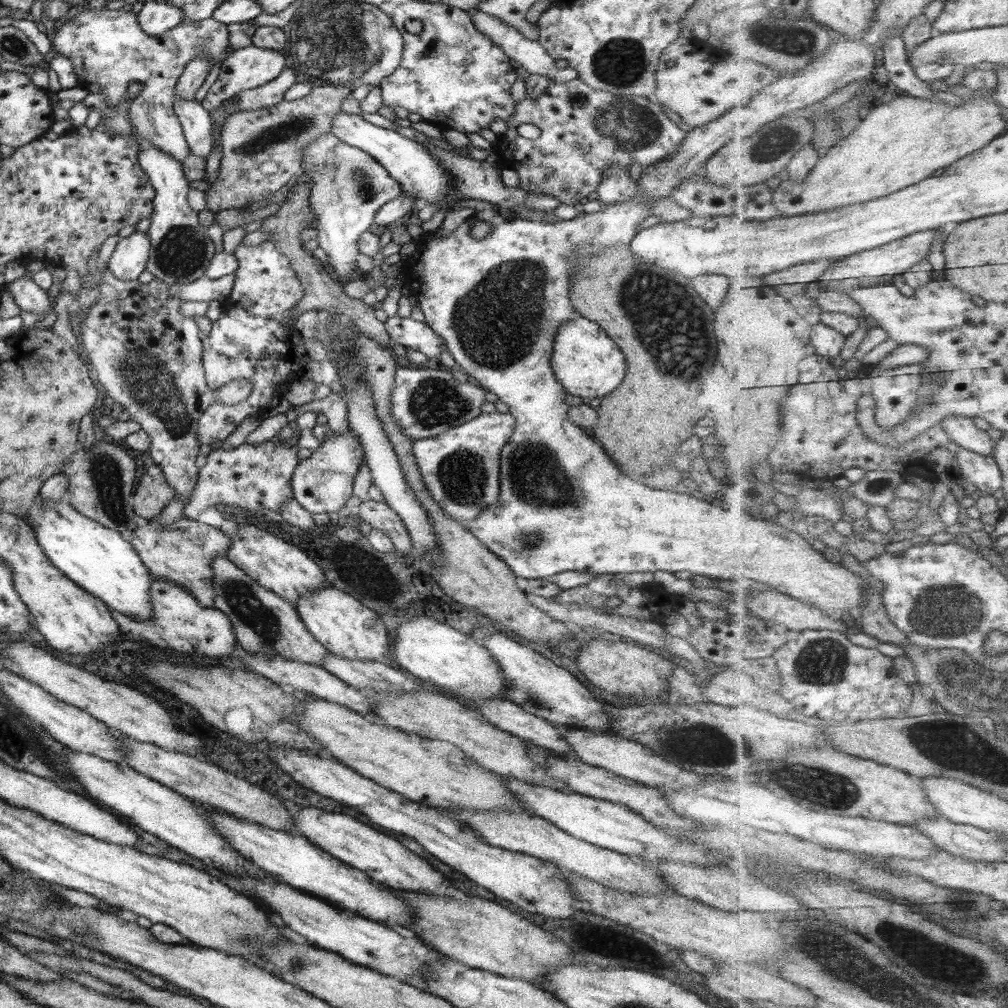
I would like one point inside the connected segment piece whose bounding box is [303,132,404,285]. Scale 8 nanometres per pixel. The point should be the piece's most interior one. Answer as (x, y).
(348, 187)

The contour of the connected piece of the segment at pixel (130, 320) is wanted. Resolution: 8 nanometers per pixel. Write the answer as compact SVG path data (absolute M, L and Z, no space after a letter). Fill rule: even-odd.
M107 264L100 274L102 279L97 285L99 296L95 300L96 303L90 305L80 316L80 344L81 347L84 346L81 350L86 352L86 358L90 360L89 367L98 385L102 385L108 396L129 412L130 420L140 423L143 431L148 433L151 442L150 456L164 474L166 482L176 490L176 497L181 497L187 504L199 473L195 462L201 446L196 438L200 415L212 403L242 403L252 393L252 386L247 380L240 379L229 382L222 393L210 390L202 364L203 344L200 328L194 317L180 310L185 303L172 297L180 285L169 285L156 278L149 283L142 283L138 279L123 281L112 274Z

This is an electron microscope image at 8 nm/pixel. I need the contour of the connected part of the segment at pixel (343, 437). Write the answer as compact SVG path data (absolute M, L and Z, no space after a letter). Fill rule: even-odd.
M352 429L346 433L334 433L322 441L310 457L302 460L294 469L290 484L293 498L312 514L338 513L344 504L353 496L354 476L358 474L364 460L364 447Z

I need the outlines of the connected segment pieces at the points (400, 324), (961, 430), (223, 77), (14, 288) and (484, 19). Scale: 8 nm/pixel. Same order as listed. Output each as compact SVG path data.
M391 316L384 324L394 342L402 344L407 350L418 350L426 354L431 364L437 363L440 353L446 349L444 340L424 321Z
M952 416L944 419L943 422L948 434L963 447L986 456L994 456L998 442L992 440L987 430L980 428L972 417Z
M251 45L236 51L232 50L222 62L220 76L218 76L218 80L208 90L208 94L202 100L201 105L210 112L210 109L216 109L224 101L228 101L240 92L258 89L260 86L274 81L282 73L282 70L287 68L286 61L287 58L283 52L264 50L258 46Z
M22 276L9 284L8 292L20 309L38 314L40 321L52 311L47 291L42 290L33 279Z
M476 11L471 15L471 22L480 33L486 34L487 38L490 38L491 42L495 43L516 66L522 66L522 68L525 68L530 75L542 75L549 80L553 80L553 82L557 82L557 84L569 82L579 76L578 71L572 67L557 68L554 58L549 56L548 52L546 52L538 42L529 40L526 36L523 36L522 33L516 30L516 28L502 22L497 16Z

